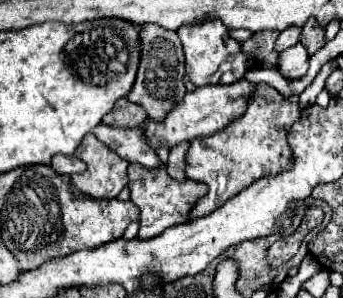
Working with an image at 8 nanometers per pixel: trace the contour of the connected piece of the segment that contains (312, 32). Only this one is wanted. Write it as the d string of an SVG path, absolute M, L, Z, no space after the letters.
M310 18L304 26L302 26L302 34L300 34L300 44L306 48L308 56L314 54L314 50L322 48L326 44L326 38L324 38L324 32L326 28L318 24L316 18Z

